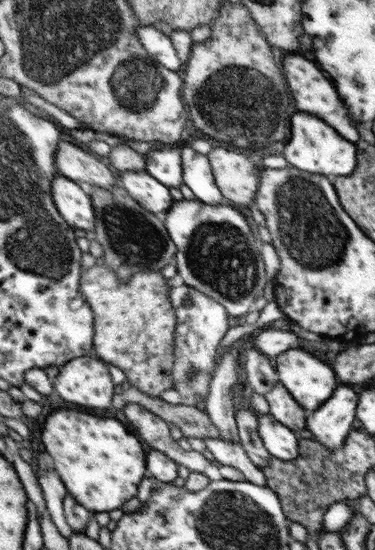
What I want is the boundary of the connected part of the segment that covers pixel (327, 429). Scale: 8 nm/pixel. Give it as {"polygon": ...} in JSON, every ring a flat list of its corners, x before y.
{"polygon":[[341,384,337,389,334,389,330,399,307,416,306,429,313,435,311,439,317,441,319,445,327,447,329,451,341,448,352,431,351,423,357,414,357,405,358,395,349,386]]}

